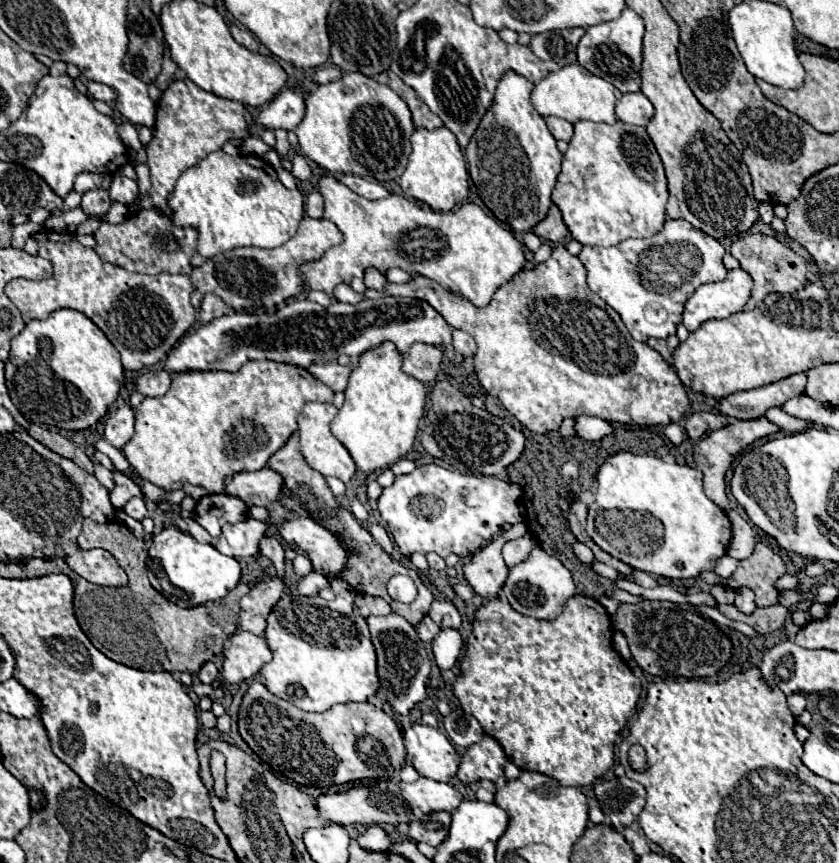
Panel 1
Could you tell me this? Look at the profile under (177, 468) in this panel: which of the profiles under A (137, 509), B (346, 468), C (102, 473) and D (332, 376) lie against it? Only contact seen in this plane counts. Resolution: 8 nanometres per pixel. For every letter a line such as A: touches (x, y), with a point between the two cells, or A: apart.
A: apart
B: touches (303, 407)
C: apart
D: touches (320, 381)

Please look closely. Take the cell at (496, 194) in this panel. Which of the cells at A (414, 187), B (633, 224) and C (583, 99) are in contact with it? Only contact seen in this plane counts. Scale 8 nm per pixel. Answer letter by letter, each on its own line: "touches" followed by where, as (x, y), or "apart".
A: touches (466, 167)
B: touches (555, 179)
C: touches (533, 105)

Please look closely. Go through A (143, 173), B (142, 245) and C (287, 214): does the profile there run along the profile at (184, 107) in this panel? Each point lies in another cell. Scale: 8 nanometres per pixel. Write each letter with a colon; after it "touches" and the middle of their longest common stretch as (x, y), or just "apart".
A: touches (149, 180)
B: touches (151, 207)
C: touches (183, 172)

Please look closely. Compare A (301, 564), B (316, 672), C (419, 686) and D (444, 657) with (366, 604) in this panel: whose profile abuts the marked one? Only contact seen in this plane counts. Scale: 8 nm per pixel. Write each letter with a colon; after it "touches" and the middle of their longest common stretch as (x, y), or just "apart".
A: apart
B: touches (356, 609)
C: touches (378, 615)
D: apart

